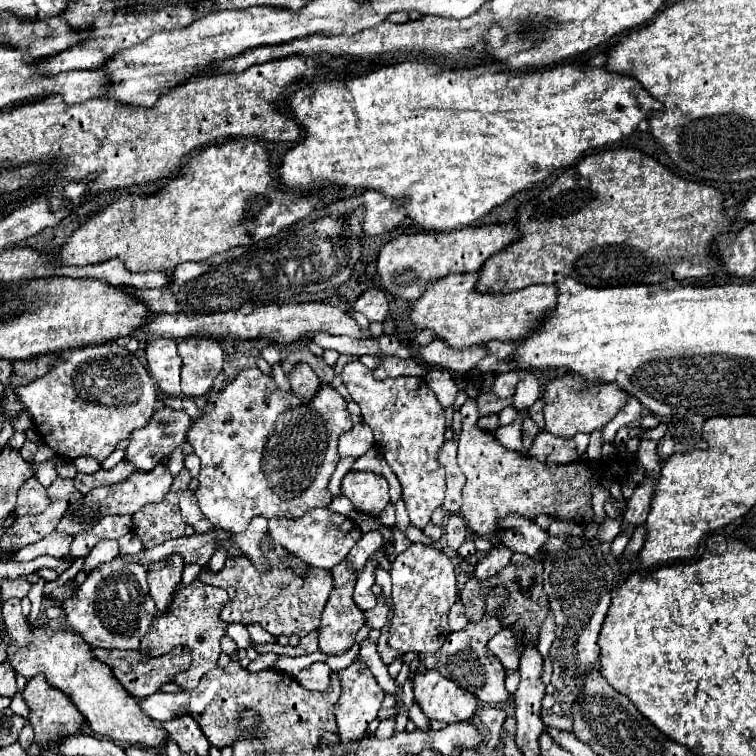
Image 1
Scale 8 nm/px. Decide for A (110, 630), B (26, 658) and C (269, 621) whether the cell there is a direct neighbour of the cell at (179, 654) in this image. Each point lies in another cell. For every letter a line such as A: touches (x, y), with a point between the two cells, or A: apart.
A: touches (114, 648)
B: touches (113, 674)
C: apart

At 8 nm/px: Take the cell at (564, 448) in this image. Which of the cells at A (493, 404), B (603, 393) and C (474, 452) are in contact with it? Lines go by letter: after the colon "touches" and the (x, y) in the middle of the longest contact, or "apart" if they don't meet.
A: apart
B: touches (556, 435)
C: touches (548, 463)

